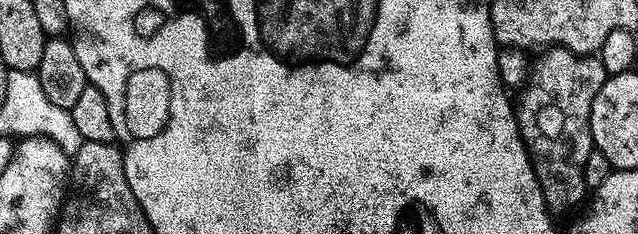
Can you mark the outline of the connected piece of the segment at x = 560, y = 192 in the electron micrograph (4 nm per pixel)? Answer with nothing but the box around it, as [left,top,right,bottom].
[516,48,608,212]

